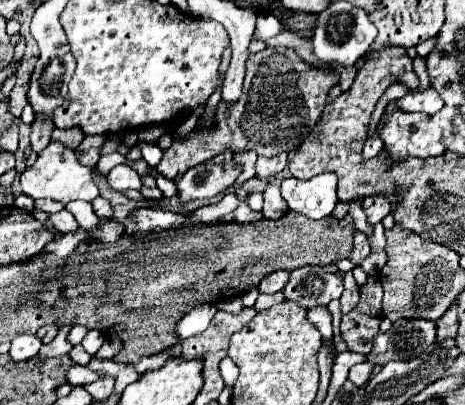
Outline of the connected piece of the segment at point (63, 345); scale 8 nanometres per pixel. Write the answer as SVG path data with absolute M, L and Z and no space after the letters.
M69 325L61 327L57 337L49 343L49 345L43 345L41 351L37 353L35 359L49 359L49 357L57 357L57 355L65 355L71 351L71 343L67 343L67 333L69 333Z

